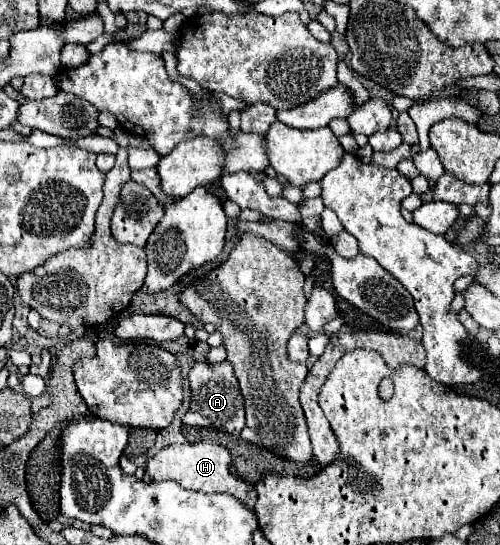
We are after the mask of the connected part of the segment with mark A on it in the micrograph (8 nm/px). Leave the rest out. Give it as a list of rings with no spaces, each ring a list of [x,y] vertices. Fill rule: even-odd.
[[[194,362],[194,366],[188,372],[188,378],[192,388],[192,398],[188,412],[182,416],[182,424],[216,428],[238,436],[244,426],[244,406],[242,406],[242,394],[238,390],[238,380],[232,374],[230,362],[220,362],[220,364]]]

